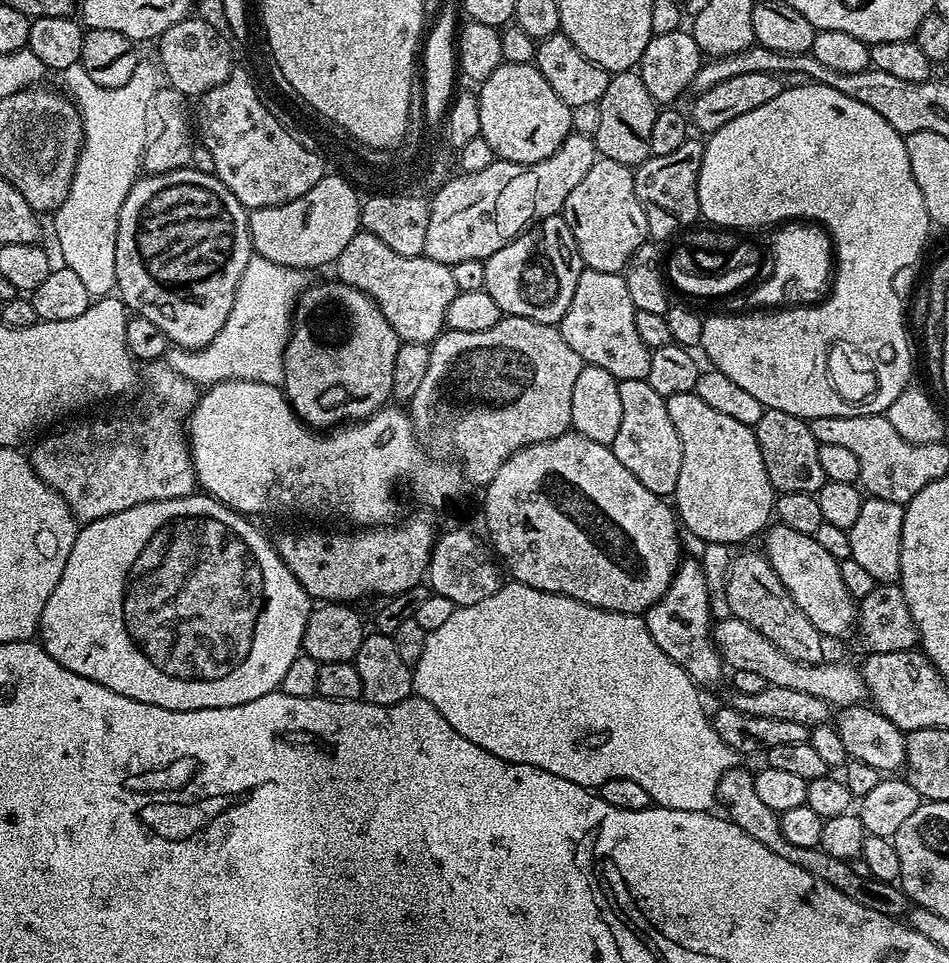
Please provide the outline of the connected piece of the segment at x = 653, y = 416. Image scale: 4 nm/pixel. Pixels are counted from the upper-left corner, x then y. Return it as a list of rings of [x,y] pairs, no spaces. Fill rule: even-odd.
[[[622,380],[618,386],[618,398],[622,398],[622,426],[618,426],[618,434],[614,434],[614,442],[610,445],[612,453],[654,494],[665,498],[671,497],[678,486],[678,470],[682,470],[682,442],[678,438],[678,430],[674,430],[674,422],[670,422],[670,414],[666,410],[666,399],[650,386],[647,380]]]

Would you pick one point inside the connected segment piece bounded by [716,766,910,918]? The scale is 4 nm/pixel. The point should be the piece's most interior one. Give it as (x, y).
(735, 790)

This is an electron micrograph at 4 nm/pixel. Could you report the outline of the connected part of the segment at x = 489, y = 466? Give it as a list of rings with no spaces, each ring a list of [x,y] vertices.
[[[501,315],[490,330],[481,332],[467,332],[466,330],[445,330],[432,341],[430,345],[430,367],[414,398],[410,401],[410,415],[412,417],[412,426],[416,430],[417,437],[425,445],[428,444],[449,444],[452,452],[457,456],[459,467],[464,473],[464,479],[469,485],[480,484],[486,486],[498,474],[502,462],[510,458],[518,450],[522,450],[531,444],[546,442],[558,438],[564,432],[572,428],[572,415],[570,414],[570,402],[574,399],[574,381],[578,379],[578,374],[584,369],[584,361],[574,354],[574,350],[566,343],[566,338],[562,338],[559,327],[542,322],[534,322],[530,318],[518,318],[517,316]]]

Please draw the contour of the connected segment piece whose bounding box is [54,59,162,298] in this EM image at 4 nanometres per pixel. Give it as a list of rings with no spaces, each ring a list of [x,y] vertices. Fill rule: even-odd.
[[[141,59],[136,65],[134,74],[126,86],[103,88],[86,74],[79,63],[70,66],[62,73],[63,87],[73,104],[80,110],[80,121],[84,127],[84,144],[80,147],[80,157],[74,170],[74,178],[70,182],[70,190],[66,198],[54,213],[56,219],[56,244],[60,247],[63,267],[74,270],[78,279],[86,286],[88,293],[94,298],[103,298],[116,287],[116,235],[118,234],[118,214],[122,202],[126,202],[126,194],[130,194],[132,185],[136,183],[142,172],[144,148],[150,139],[148,116],[152,107],[152,99],[162,87],[162,73],[159,63]]]

